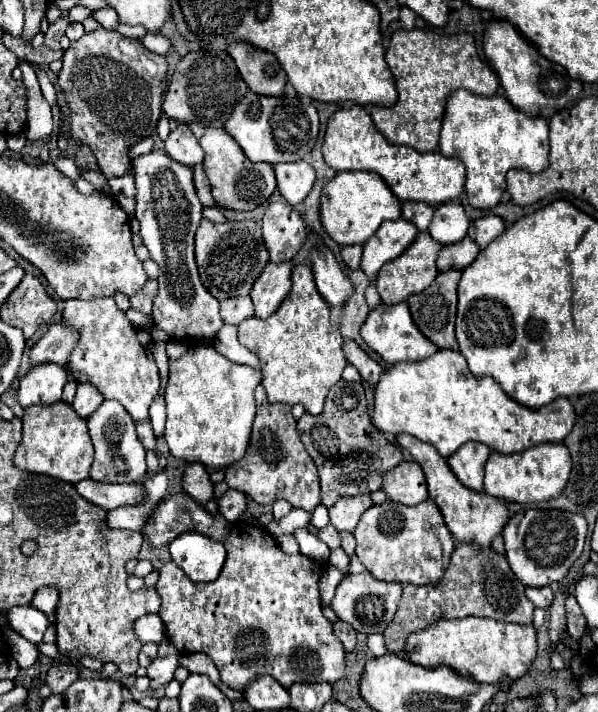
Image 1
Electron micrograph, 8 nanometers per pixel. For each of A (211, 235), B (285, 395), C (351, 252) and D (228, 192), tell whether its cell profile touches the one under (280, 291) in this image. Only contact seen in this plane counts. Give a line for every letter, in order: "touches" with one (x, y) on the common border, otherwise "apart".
A: touches (257, 277)
B: touches (281, 301)
C: apart
D: apart

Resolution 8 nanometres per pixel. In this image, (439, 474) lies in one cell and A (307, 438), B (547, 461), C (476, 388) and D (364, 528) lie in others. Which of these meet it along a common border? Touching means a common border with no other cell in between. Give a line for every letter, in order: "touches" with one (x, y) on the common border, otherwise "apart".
A: touches (397, 444)
B: touches (495, 497)
C: touches (422, 441)
D: touches (443, 518)

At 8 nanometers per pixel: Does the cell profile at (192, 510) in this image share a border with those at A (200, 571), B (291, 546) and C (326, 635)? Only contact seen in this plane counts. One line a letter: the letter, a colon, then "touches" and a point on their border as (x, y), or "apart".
A: touches (200, 533)
B: apart
C: touches (228, 533)

